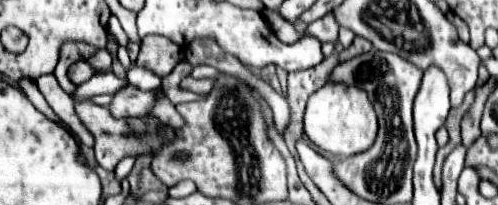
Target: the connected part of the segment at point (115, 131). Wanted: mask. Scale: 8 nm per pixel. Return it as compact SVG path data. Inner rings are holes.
M77 101L75 103L75 113L81 119L81 123L89 129L89 133L95 139L95 157L97 163L109 171L115 169L115 165L131 155L131 157L143 157L145 153L151 157L155 151L161 149L161 145L169 143L173 139L173 129L163 125L159 119L153 117L127 117L127 119L115 119L107 107L99 107L91 101ZM159 127L163 127L159 131Z

